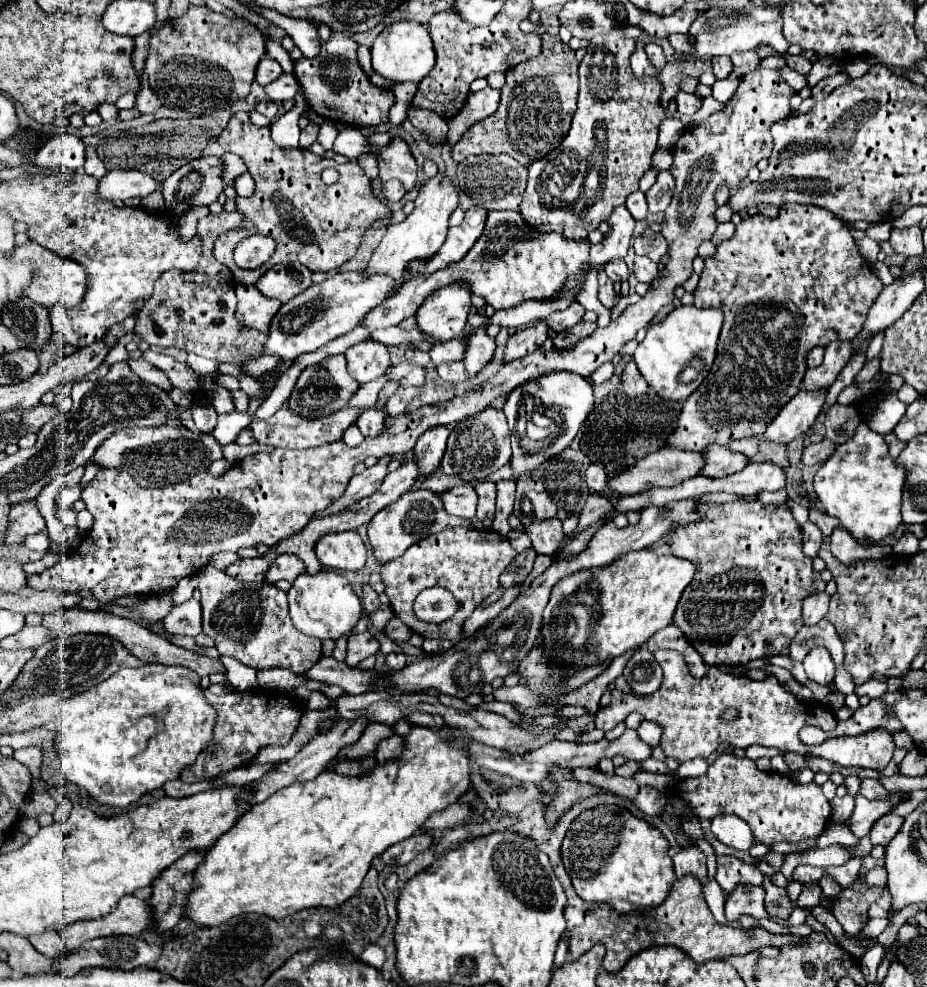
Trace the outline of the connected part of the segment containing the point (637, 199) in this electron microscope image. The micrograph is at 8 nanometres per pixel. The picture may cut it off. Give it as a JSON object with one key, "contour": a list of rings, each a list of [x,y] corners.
{"contour":[[[643,191],[631,193],[631,195],[627,197],[625,207],[629,209],[629,213],[631,213],[637,221],[645,219],[645,217],[647,217],[647,199],[645,199],[645,193],[643,193]]]}

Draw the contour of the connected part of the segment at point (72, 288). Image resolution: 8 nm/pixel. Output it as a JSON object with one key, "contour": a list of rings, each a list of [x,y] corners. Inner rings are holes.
{"contour":[[[27,241],[25,245],[17,247],[13,251],[13,257],[15,257],[15,261],[29,261],[35,267],[33,281],[25,289],[25,295],[31,301],[35,301],[35,303],[39,303],[39,305],[43,305],[47,309],[51,309],[55,303],[75,307],[75,305],[79,305],[83,301],[83,295],[87,291],[87,273],[83,269],[83,265],[79,265],[77,261],[61,259],[57,253],[53,253],[53,251],[45,249],[45,247],[39,247],[35,241]]]}

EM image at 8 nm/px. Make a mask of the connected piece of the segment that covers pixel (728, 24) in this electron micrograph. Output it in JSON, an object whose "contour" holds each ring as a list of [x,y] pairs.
{"contour":[[[749,1],[745,5],[745,13],[733,11],[733,9],[709,9],[703,15],[699,15],[691,29],[689,29],[689,37],[691,37],[691,45],[695,49],[693,55],[689,57],[681,57],[677,59],[675,53],[675,61],[683,61],[683,59],[703,59],[703,57],[715,57],[715,55],[731,55],[735,51],[753,51],[759,45],[771,45],[777,53],[787,53],[789,43],[783,37],[783,15],[779,13],[783,5],[767,5],[767,1],[763,3],[753,3]]]}

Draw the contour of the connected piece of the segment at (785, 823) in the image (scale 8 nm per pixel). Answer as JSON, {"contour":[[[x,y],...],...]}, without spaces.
{"contour":[[[721,753],[709,765],[705,775],[677,781],[671,785],[669,793],[683,801],[699,819],[713,819],[717,815],[741,817],[751,825],[757,843],[765,845],[779,841],[805,841],[807,837],[821,835],[831,817],[831,803],[815,781],[801,785],[787,775],[759,771],[751,759],[735,757],[733,753]]]}

